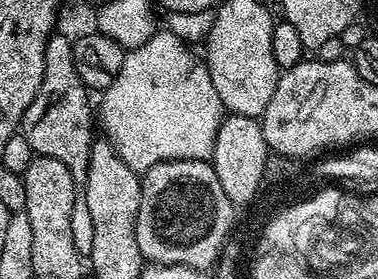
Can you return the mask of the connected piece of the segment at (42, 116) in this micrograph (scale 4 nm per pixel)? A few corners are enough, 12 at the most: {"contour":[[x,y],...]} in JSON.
{"contour":[[73,42],[45,45],[45,73],[21,134],[87,181],[92,96]]}

